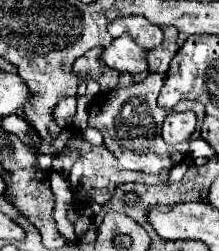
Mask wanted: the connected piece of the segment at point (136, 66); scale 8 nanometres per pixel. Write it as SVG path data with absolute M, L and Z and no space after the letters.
M119 36L101 52L101 62L117 72L145 72L145 50L133 42L131 36Z

